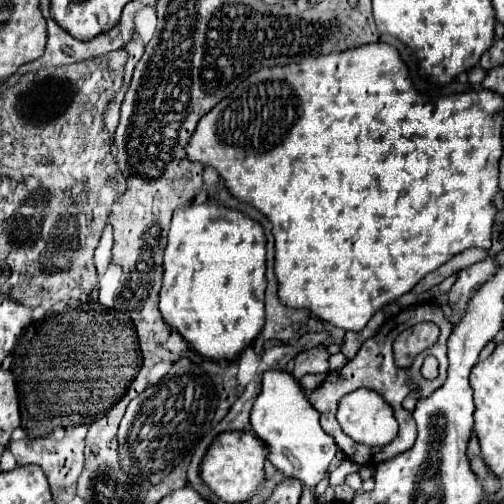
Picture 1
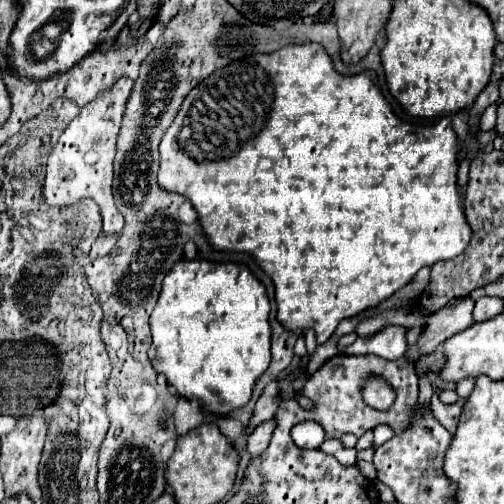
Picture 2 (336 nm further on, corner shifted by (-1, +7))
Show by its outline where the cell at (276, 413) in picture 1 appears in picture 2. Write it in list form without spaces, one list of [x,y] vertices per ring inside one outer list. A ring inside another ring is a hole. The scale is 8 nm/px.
[[[300,422],[292,428],[292,440],[302,450],[318,450],[324,442],[324,432],[318,422]]]

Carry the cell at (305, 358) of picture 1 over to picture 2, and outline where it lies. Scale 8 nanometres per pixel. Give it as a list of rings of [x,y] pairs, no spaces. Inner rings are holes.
[[[270,382],[266,388],[264,388],[264,394],[258,398],[256,402],[256,408],[254,408],[254,414],[250,418],[250,424],[244,428],[244,434],[252,434],[256,426],[260,426],[262,422],[270,420],[276,410],[278,410],[278,404],[280,404],[280,396],[278,396],[278,382]]]

